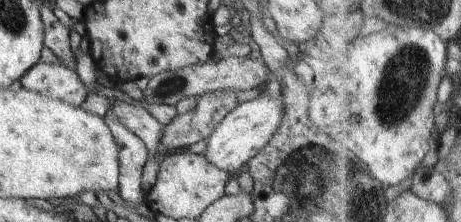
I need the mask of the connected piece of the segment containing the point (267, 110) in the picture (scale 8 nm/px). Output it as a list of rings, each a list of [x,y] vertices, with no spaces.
[[[264,92],[255,99],[239,104],[229,112],[207,137],[205,155],[209,162],[231,174],[247,165],[268,143],[283,121],[286,105],[280,96],[272,97]]]

